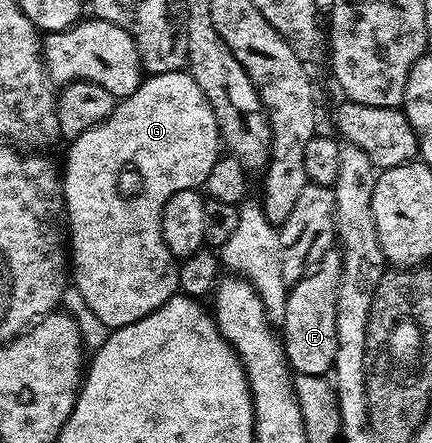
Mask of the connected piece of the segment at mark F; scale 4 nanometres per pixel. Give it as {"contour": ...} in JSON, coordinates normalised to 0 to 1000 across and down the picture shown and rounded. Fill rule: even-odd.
{"contour":[[[785,564],[755,571],[748,589],[699,634],[674,641],[653,731],[653,772],[667,799],[669,831],[685,847],[757,849],[769,837],[773,806],[782,797],[782,643],[796,605]]]}

